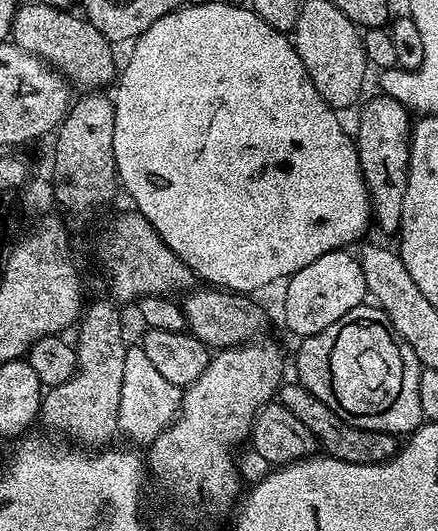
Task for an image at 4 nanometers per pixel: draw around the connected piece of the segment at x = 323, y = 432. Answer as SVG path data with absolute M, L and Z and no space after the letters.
M284 381L279 387L278 402L284 405L302 424L305 424L320 447L324 446L326 453L337 460L345 460L349 464L361 464L362 462L384 462L395 455L401 442L398 437L389 432L377 432L376 430L362 430L337 416L329 404L321 404L313 392L309 392L298 381Z

